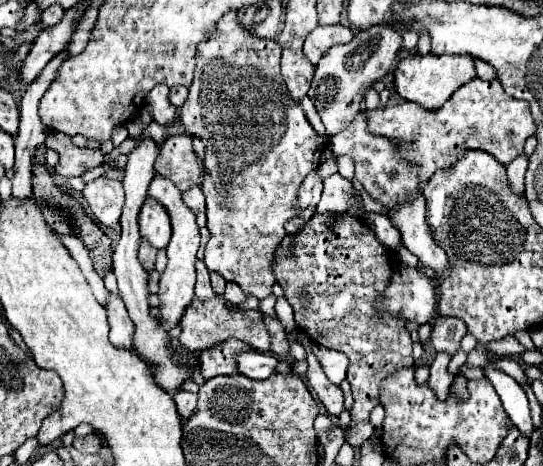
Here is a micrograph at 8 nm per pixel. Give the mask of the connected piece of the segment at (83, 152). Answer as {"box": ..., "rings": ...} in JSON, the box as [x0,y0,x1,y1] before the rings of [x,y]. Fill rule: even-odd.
{"box":[45,132,105,176],"rings":[[[59,132],[49,134],[45,146],[53,148],[59,154],[59,162],[55,166],[55,172],[59,176],[81,176],[85,170],[97,168],[105,162],[101,150],[73,146],[71,138]]]}

